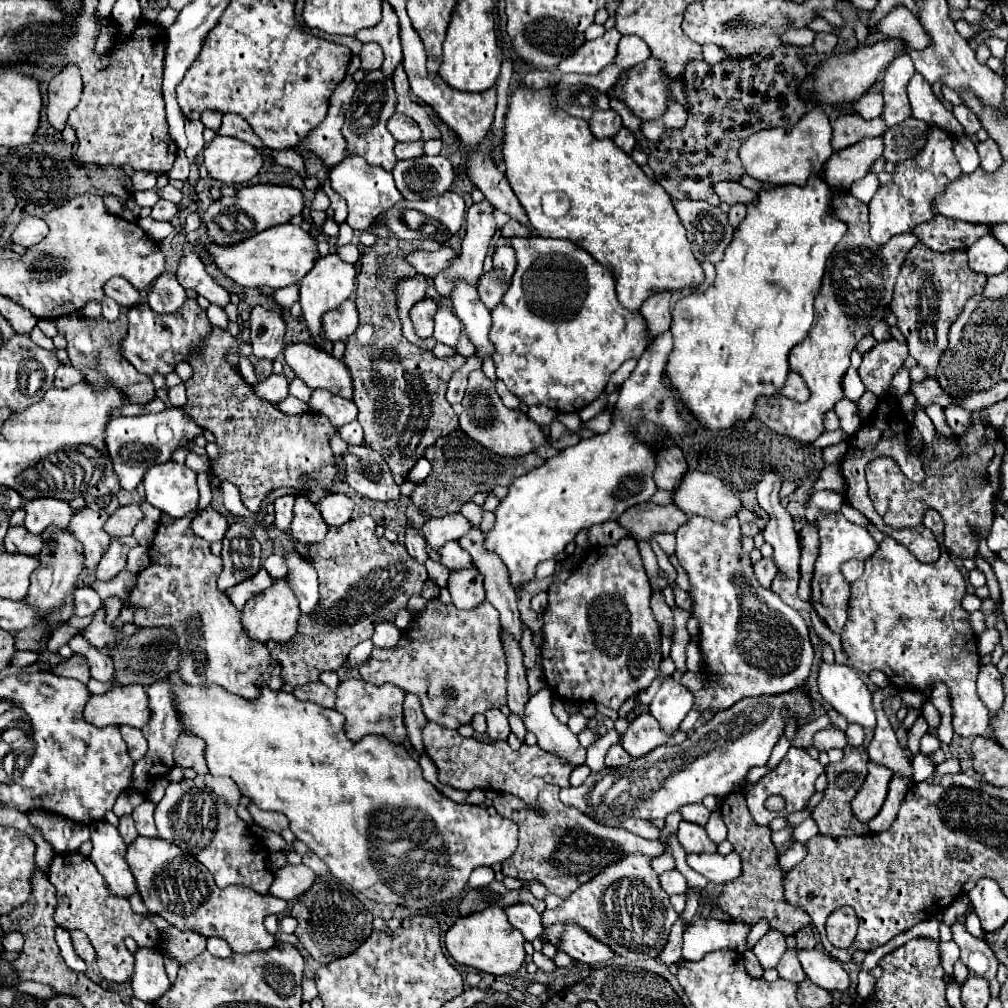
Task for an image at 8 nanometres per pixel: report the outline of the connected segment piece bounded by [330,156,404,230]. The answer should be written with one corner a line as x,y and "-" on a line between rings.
348,156
344,162
340,162
330,172
332,188
348,202
348,218
346,222
354,230
368,230
374,226
374,220
384,216
386,210
390,210
394,204
398,204
402,194
394,186
394,178
390,172
384,172
384,168
372,168
366,164
366,160
360,160
358,156

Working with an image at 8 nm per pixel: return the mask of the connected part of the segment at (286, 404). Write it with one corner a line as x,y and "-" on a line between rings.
289,395
285,400
277,404
279,410
288,415
301,415
309,410
308,405
294,397

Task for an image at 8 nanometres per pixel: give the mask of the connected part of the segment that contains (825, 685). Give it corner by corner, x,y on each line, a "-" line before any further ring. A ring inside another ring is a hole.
822,664
818,688
822,698
830,702
832,708
846,718
846,722
862,728
876,726
872,692
868,692
868,686
852,668
842,664

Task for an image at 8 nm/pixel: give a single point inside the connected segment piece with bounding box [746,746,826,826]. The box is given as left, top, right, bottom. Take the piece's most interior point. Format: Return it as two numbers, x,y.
794,778

